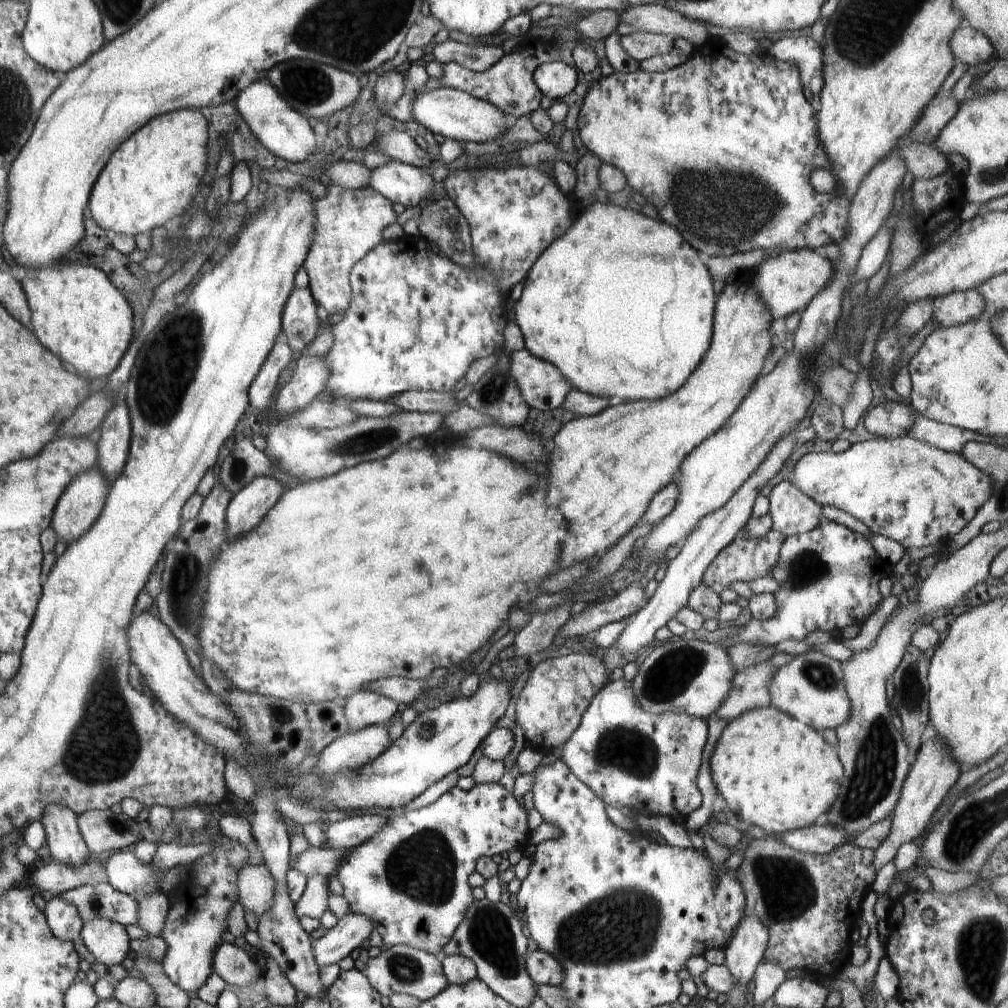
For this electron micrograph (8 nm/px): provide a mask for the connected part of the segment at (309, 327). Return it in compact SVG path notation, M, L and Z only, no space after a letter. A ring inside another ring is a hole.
M295 288L288 297L282 313L282 328L292 351L302 353L314 340L321 326L316 310L317 302L309 288Z

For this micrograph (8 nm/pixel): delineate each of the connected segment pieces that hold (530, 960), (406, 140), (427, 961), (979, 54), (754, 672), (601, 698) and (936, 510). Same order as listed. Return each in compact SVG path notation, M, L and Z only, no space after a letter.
M540 949L527 952L525 964L526 972L536 986L540 984L559 986L564 980L564 970L560 962Z
M390 130L390 132L384 132L378 140L378 148L386 156L416 168L428 169L432 163L428 152L418 147L416 139L412 138L406 131Z
M402 944L383 948L380 956L369 958L363 972L380 994L388 997L392 994L408 994L420 1002L434 998L449 985L439 956Z
M962 21L950 38L950 48L956 62L980 66L996 57L992 43L980 30Z
M767 661L736 671L732 679L732 688L724 704L714 712L713 716L729 721L750 709L770 706L768 686L776 670L778 668Z
M620 678L609 680L608 684L594 695L580 718L580 726L574 730L568 741L564 742L558 753L559 759L568 766L568 770L606 805L617 809L629 806L635 814L669 816L677 820L698 810L702 804L702 794L696 786L696 778L702 766L706 738L706 719L690 714L644 712L634 698L632 682Z
M907 436L893 439L879 437L864 442L856 442L856 444L852 444L847 451L839 454L834 454L834 452L831 451L818 452L818 454L806 454L806 456L800 458L795 464L793 475L794 478L792 482L802 490L808 498L816 502L816 504L819 504L821 507L834 506L834 508L838 508L838 510L846 510L846 512L852 514L854 518L862 520L874 534L895 540L907 550L935 545L937 543L942 544L942 542L946 542L946 540L952 540L954 536L974 518L975 512L988 500L988 496L990 496L990 491L992 490L992 480L990 480L990 476L986 476L984 472L972 466L962 454L946 452L940 448L936 448L936 446L930 446L930 444L924 442L924 440L916 440L916 438Z

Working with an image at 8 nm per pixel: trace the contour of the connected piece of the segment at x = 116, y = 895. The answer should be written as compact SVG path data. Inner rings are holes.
M109 882L84 884L61 894L70 902L83 924L92 918L106 918L124 927L138 924L138 900L116 890Z

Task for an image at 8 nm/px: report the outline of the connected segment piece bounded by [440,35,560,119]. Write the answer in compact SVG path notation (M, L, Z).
M530 35L524 38L522 44L518 46L518 52L504 53L500 62L496 62L494 66L490 66L488 70L481 73L468 70L466 66L460 66L460 64L444 63L441 86L471 94L474 98L496 106L500 112L504 112L513 119L526 116L526 114L530 115L540 108L540 100L543 97L542 92L532 80L532 74L544 62L560 61L560 49L555 43L546 42L542 38L532 38Z

